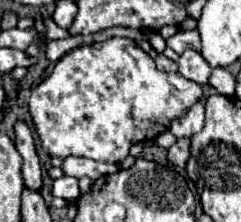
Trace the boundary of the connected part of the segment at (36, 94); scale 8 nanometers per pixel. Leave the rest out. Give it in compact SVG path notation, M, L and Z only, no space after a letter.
M109 38L105 42L93 42L93 44L85 44L85 46L79 46L77 50L71 50L67 52L53 68L53 72L31 92L31 100L29 100L29 110L31 110L31 116L33 116L33 122L35 122L35 128L37 128L37 134L41 138L41 144L43 144L43 150L51 156L59 156L59 158L67 158L67 156L85 156L85 158L91 158L91 160L99 160L99 162L113 162L113 164L121 164L125 160L125 156L129 154L129 148L137 142L143 142L143 140L151 140L155 136L159 136L161 132L169 130L171 122L175 118L181 118L185 116L185 112L189 110L189 106L193 106L197 100L201 100L203 96L203 90L197 82L193 80L187 80L185 76L181 74L167 74L167 72L159 72L155 68L155 60L143 52L135 40L131 38Z

